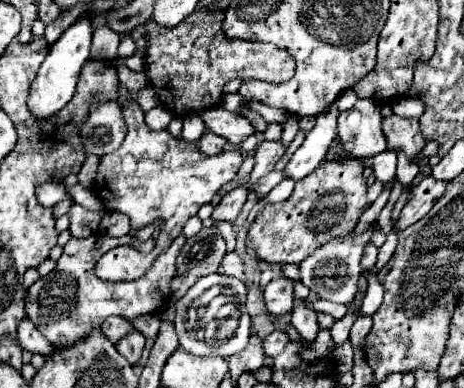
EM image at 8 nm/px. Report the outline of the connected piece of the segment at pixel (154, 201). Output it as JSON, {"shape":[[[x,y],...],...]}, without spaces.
{"shape":[[[127,101],[123,105],[123,115],[127,123],[127,137],[117,151],[101,157],[93,191],[109,211],[125,213],[135,229],[153,223],[157,217],[165,219],[165,229],[163,237],[155,239],[155,249],[149,255],[103,255],[95,265],[95,275],[103,281],[127,281],[143,277],[147,269],[155,263],[159,253],[163,253],[183,231],[187,219],[197,215],[199,207],[203,203],[209,203],[219,191],[219,187],[235,177],[239,165],[243,163],[241,151],[223,151],[219,155],[209,157],[199,151],[197,143],[173,137],[167,129],[151,131],[145,123],[139,103],[135,101]]]}

